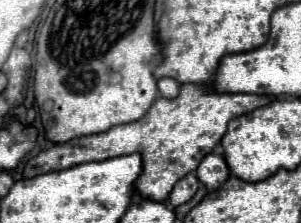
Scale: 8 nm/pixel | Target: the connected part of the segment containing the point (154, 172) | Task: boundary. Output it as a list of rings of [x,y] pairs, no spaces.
[[[186,83],[180,85],[180,93],[174,99],[158,97],[154,105],[148,109],[148,113],[126,125],[116,125],[106,133],[90,135],[72,139],[62,145],[52,145],[46,151],[40,151],[36,157],[32,157],[24,167],[24,177],[34,177],[50,171],[68,169],[78,163],[88,161],[104,161],[120,155],[130,153],[142,153],[144,159],[144,171],[136,181],[136,189],[146,197],[154,201],[166,201],[172,193],[174,185],[188,173],[196,171],[200,161],[214,151],[216,145],[220,145],[222,137],[226,135],[228,123],[244,113],[252,113],[254,109],[260,109],[264,105],[270,105],[274,97],[264,95],[246,95],[246,93],[218,93],[210,83],[194,85]]]

